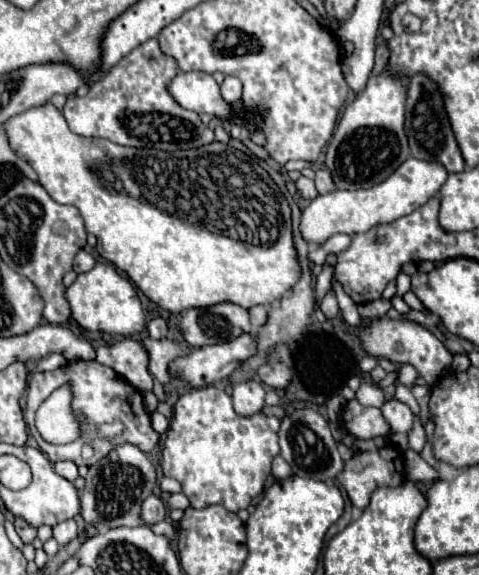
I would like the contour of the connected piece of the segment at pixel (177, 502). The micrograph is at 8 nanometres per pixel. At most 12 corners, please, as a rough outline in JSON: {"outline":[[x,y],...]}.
{"outline":[[184,492],[170,494],[166,504],[168,508],[182,508],[190,506],[190,500]]}

